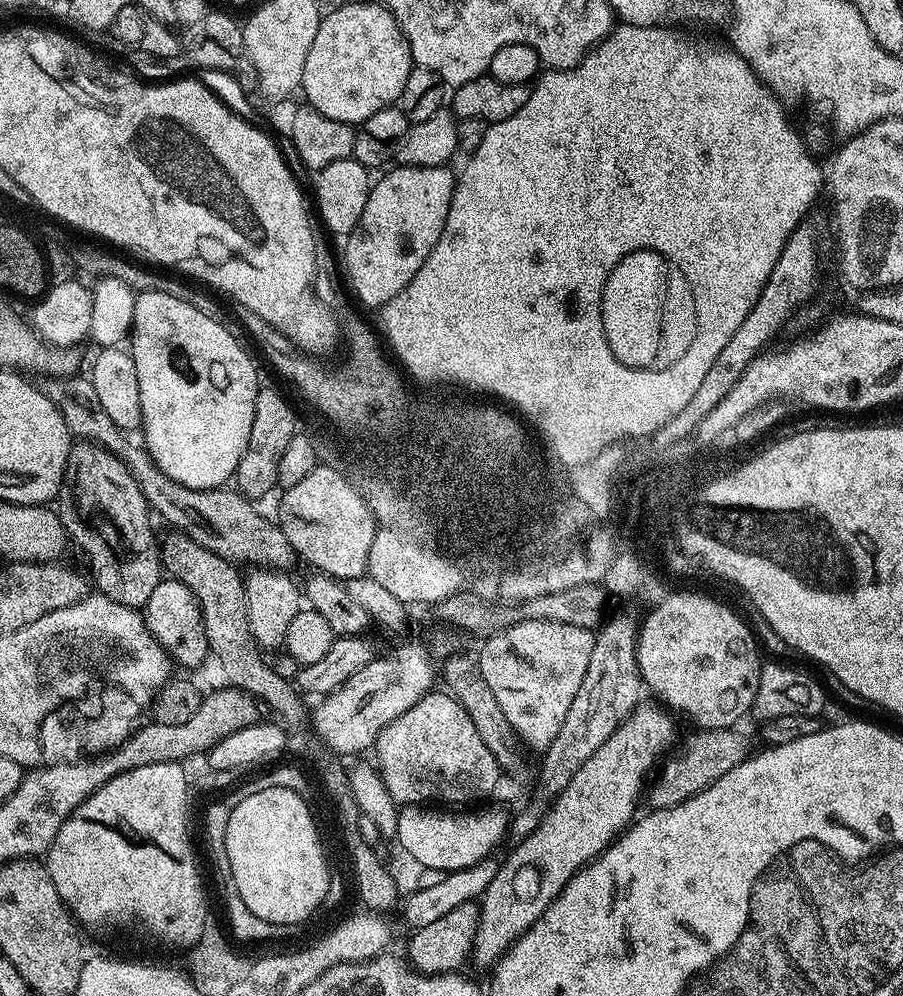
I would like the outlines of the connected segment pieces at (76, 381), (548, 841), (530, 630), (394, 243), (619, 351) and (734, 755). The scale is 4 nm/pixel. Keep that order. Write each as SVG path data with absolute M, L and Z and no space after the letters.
M77 374L67 378L56 378L46 388L48 397L58 405L60 413L73 437L84 442L101 444L108 451L120 457L132 471L149 509L168 524L173 524L187 539L198 546L206 546L214 554L226 558L231 564L245 566L252 564L257 569L292 570L298 564L296 551L290 546L286 534L272 521L267 520L256 509L257 505L242 495L239 490L228 486L219 488L191 488L174 482L152 461L147 448L127 440L125 429L110 422L110 414L102 410L98 394L91 379Z
M637 706L633 709L617 729L602 742L602 746L582 762L573 780L562 790L560 796L553 800L538 828L520 844L515 845L511 849L513 852L504 861L499 861L493 881L486 886L479 901L480 922L474 949L474 960L478 963L493 965L517 936L521 936L556 901L556 896L568 885L570 878L585 864L595 860L633 823L637 815L636 803L640 800L640 791L644 788L644 779L647 778L648 771L655 766L656 759L676 740L676 724L671 720L673 717L663 707L660 708Z
M560 620L522 621L521 624L509 626L496 636L483 641L484 649L478 652L482 678L486 678L486 686L494 690L494 698L498 698L498 706L506 716L521 745L529 744L532 748L545 750L554 742L562 724L569 713L570 702L578 692L578 686L586 675L590 663L590 652L594 649L596 637L593 629L578 624L564 624Z
M403 166L393 167L393 172L385 171L380 181L373 183L368 189L368 197L366 198L366 210L362 210L362 218L360 219L360 225L356 228L356 231L352 233L350 239L347 241L348 249L344 252L344 268L348 271L348 280L352 283L352 288L356 291L356 296L365 304L368 308L373 310L379 310L384 307L385 304L390 302L390 298L397 296L403 288L414 278L414 274L418 274L418 270L422 266L422 262L426 262L426 258L430 254L430 250L434 250L434 246L438 242L438 238L442 234L442 230L446 226L446 218L448 217L448 211L452 205L452 191L456 188L457 177L451 176L447 171L447 167L441 166L438 168L406 168Z
M631 252L614 266L604 287L602 326L606 342L628 368L651 369L659 354L660 311L670 265L658 252Z
M739 727L710 728L697 731L697 736L692 737L684 746L684 749L677 754L676 758L665 766L664 772L652 790L653 809L673 808L682 802L686 802L694 794L706 790L726 770L734 770L742 761L748 759L753 751L752 744L744 732L739 732Z

